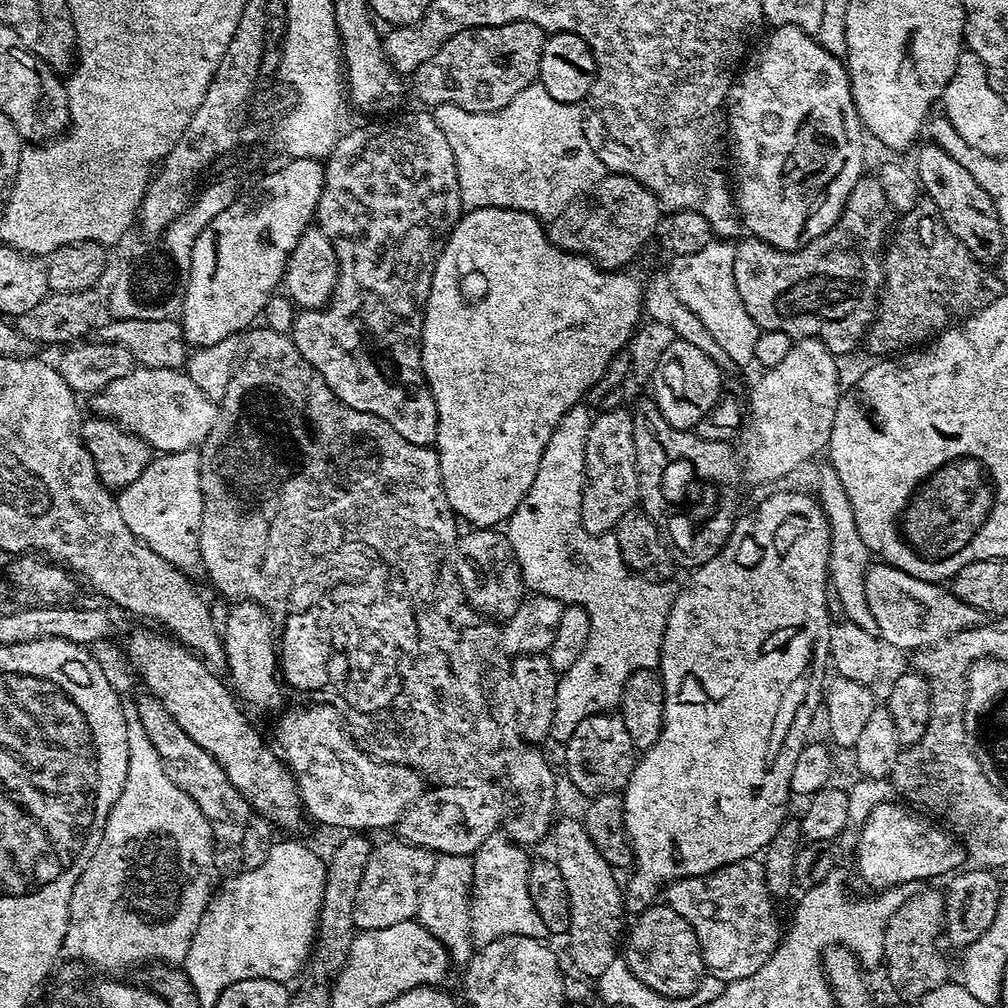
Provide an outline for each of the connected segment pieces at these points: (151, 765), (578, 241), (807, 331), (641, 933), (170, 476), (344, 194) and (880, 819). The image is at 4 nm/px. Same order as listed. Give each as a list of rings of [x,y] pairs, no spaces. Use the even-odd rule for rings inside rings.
[[[135,703],[124,704],[124,717],[128,739],[126,782],[106,818],[102,842],[98,842],[94,858],[86,862],[86,870],[82,870],[74,894],[70,894],[64,952],[96,968],[128,968],[139,960],[160,960],[156,962],[176,966],[186,958],[194,930],[198,930],[198,922],[214,895],[212,875],[217,875],[218,869],[212,827],[198,802],[170,782],[158,750],[154,750],[142,726]],[[108,868],[112,868],[114,884],[124,886],[108,886]]]
[[[605,174],[600,177],[600,181],[588,192],[579,196],[577,200],[572,200],[565,208],[555,213],[555,215],[547,221],[546,231],[550,240],[562,250],[578,252],[581,256],[588,256],[605,270],[618,270],[628,265],[626,263],[639,254],[640,247],[642,247],[655,232],[657,235],[661,224],[662,209],[658,198],[651,189],[647,188],[645,184],[632,176]]]
[[[865,174],[856,183],[854,190],[850,190],[842,214],[834,226],[813,238],[809,244],[787,252],[770,246],[754,235],[745,235],[736,244],[734,254],[734,286],[738,286],[738,298],[742,298],[742,306],[746,306],[750,318],[760,330],[784,332],[793,338],[822,340],[833,354],[854,351],[856,343],[865,339],[872,321],[876,319],[876,306],[884,287],[882,253],[889,239],[888,227],[892,219],[894,213],[886,202],[879,175]]]
[[[657,902],[641,912],[635,913],[636,920],[627,929],[622,940],[622,958],[650,986],[650,990],[658,990],[658,994],[666,994],[670,998],[682,998],[689,996],[700,985],[705,975],[702,950],[698,946],[698,938],[682,918],[666,902]]]
[[[197,449],[163,453],[153,457],[146,470],[130,486],[119,491],[117,504],[122,512],[122,518],[126,521],[126,526],[129,526],[136,538],[150,546],[156,554],[166,558],[181,571],[186,566],[192,572],[201,567],[200,536],[206,511],[206,497],[201,490],[200,454]]]
[[[420,111],[424,112],[404,112],[401,116],[392,116],[389,120],[378,121],[377,124],[364,124],[361,128],[354,129],[353,132],[346,133],[347,131],[345,131],[332,147],[332,153],[326,158],[324,164],[324,185],[320,195],[318,227],[327,234],[334,246],[340,273],[336,279],[332,296],[323,308],[305,308],[295,313],[296,321],[292,324],[290,335],[302,356],[306,358],[306,362],[312,364],[312,369],[328,383],[332,393],[346,406],[350,406],[354,410],[369,412],[390,422],[390,426],[394,426],[394,430],[398,430],[398,434],[402,434],[402,438],[406,438],[408,442],[432,446],[436,443],[438,410],[422,370],[420,339],[424,325],[424,307],[430,294],[436,263],[442,254],[444,243],[452,233],[452,228],[462,215],[462,205],[458,190],[458,170],[454,166],[454,150],[450,150],[450,142],[446,142],[446,134],[442,134],[442,130],[438,130],[438,122],[432,116],[431,111]]]
[[[902,800],[894,801],[879,802],[860,831],[854,859],[863,880],[875,888],[883,888],[957,869],[960,856],[962,860],[959,839],[923,809]]]

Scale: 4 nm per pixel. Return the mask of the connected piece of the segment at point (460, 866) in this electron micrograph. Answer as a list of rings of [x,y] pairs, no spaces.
[[[439,855],[431,878],[419,894],[416,919],[430,930],[443,945],[446,945],[449,961],[459,966],[469,963],[476,950],[469,924],[473,866],[471,857],[462,855]]]

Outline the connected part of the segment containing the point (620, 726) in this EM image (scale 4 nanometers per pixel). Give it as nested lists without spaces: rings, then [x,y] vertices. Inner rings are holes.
[[[611,711],[596,712],[578,722],[574,734],[568,737],[563,748],[568,780],[578,791],[585,792],[588,798],[623,790],[638,759],[638,749],[632,745],[630,734],[626,734],[622,718]]]

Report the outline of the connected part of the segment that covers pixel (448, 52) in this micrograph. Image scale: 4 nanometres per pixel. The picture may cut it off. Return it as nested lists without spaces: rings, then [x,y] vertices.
[[[525,20],[506,22],[498,26],[488,24],[485,28],[464,28],[411,73],[412,88],[424,106],[453,104],[471,112],[493,112],[510,103],[522,90],[537,83],[545,39],[544,29],[539,28],[534,22]]]

